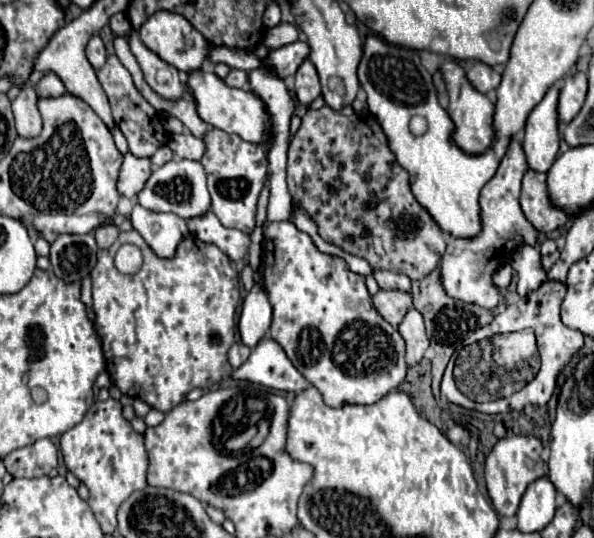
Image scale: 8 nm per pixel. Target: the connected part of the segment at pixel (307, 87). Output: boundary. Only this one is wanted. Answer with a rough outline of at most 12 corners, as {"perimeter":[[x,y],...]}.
{"perimeter":[[306,59],[296,79],[296,97],[310,105],[320,97],[316,67]]}

